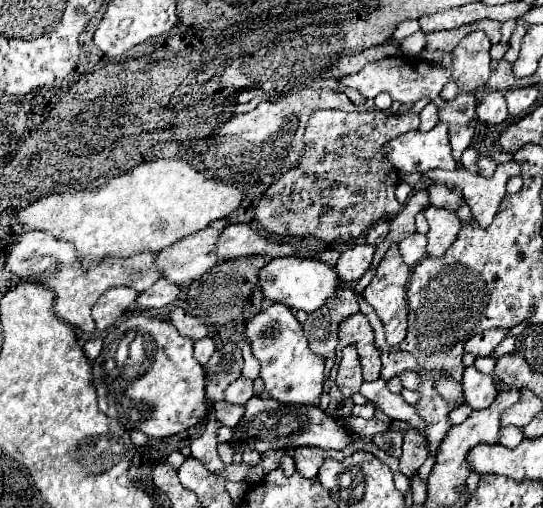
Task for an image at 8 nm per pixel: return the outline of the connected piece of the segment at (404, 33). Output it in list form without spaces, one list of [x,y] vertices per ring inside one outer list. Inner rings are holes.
[[[410,19],[410,21],[402,21],[402,23],[398,25],[398,29],[394,31],[392,39],[394,39],[394,41],[400,41],[400,39],[404,39],[404,37],[408,37],[408,35],[416,33],[416,27],[418,27],[418,21],[416,21],[416,19]]]

